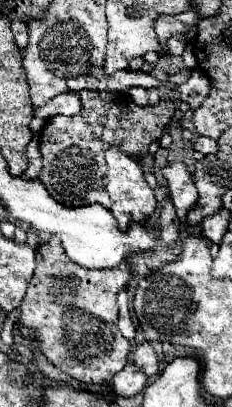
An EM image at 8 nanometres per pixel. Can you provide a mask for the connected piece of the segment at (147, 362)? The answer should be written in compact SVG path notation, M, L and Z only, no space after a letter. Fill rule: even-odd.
M140 343L134 347L132 355L130 355L132 363L148 377L154 377L158 373L158 357L156 351L152 349L150 343Z

